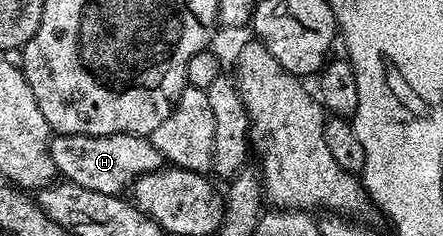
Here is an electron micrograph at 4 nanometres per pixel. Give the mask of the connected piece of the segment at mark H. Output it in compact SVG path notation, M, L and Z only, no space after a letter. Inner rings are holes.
M58 134L50 137L49 151L57 173L64 181L104 194L120 195L124 186L125 189L132 187L138 178L150 174L152 170L160 170L163 166L161 153L148 137L140 134Z

